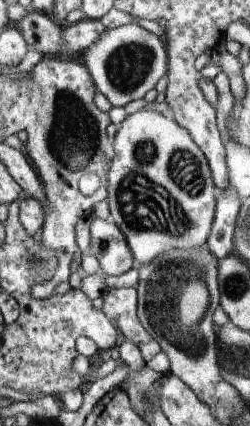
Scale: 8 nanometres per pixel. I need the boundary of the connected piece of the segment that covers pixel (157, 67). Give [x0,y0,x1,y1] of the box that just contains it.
[84,23,167,107]

